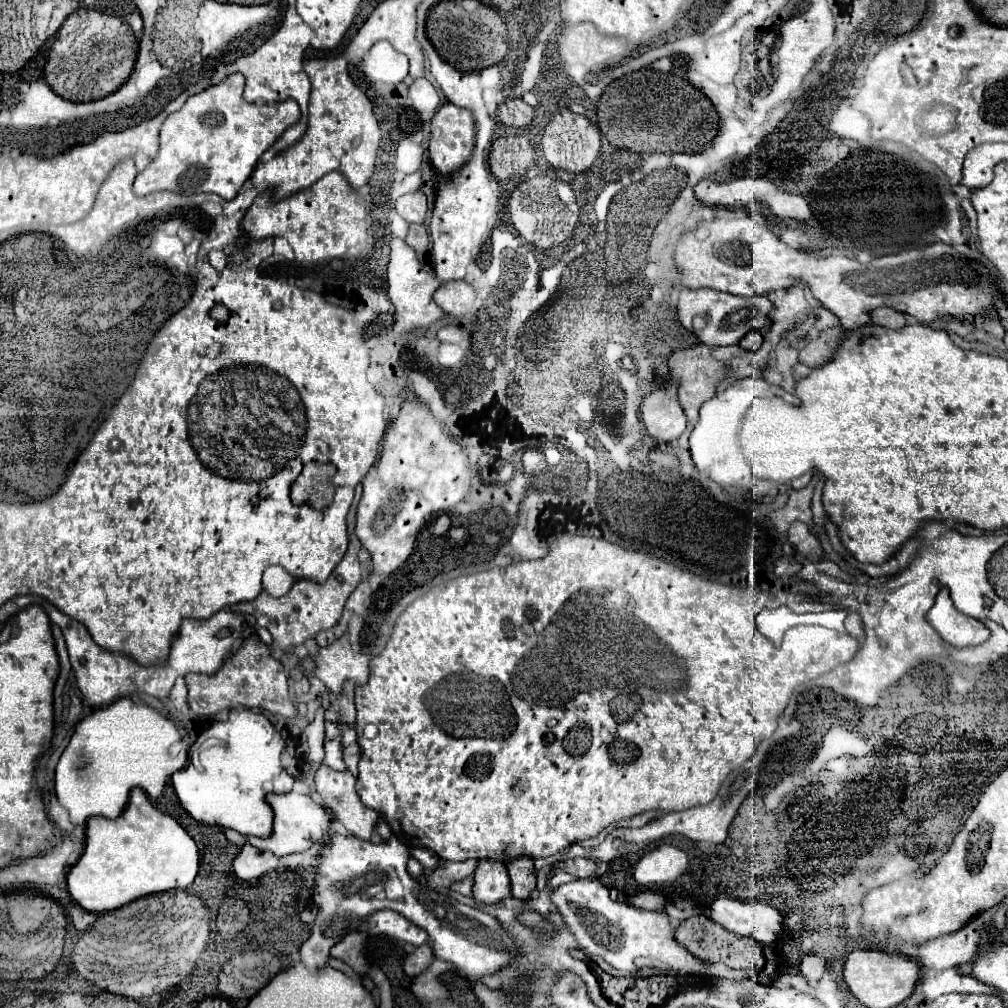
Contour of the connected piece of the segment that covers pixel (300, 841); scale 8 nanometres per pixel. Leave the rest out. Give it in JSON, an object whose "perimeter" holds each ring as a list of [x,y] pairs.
{"perimeter":[[[290,790],[288,794],[268,794],[268,804],[274,812],[272,834],[268,838],[248,838],[248,842],[260,850],[268,850],[274,856],[286,856],[294,852],[306,852],[312,844],[326,840],[326,830],[330,824],[330,814],[316,804],[308,794]]]}

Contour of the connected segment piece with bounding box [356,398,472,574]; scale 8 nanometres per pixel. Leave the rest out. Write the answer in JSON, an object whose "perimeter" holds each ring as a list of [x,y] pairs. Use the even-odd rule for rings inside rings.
{"perimeter":[[[420,398],[406,400],[398,412],[398,416],[388,424],[382,440],[380,440],[380,456],[372,470],[364,476],[362,486],[364,494],[358,504],[358,522],[356,522],[356,536],[360,538],[362,546],[372,554],[372,568],[374,572],[392,574],[400,568],[414,550],[414,540],[424,522],[430,518],[432,512],[446,512],[454,504],[458,504],[466,492],[470,490],[472,468],[464,448],[446,432],[444,424],[432,414],[428,404]]]}

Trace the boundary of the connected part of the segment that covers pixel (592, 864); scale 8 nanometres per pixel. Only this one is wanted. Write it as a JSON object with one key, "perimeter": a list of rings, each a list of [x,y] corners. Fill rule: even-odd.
{"perimeter":[[[572,858],[568,862],[560,862],[562,868],[566,864],[568,864],[568,872],[572,872],[572,876],[576,878],[594,878],[598,872],[596,860],[590,860],[590,858]]]}

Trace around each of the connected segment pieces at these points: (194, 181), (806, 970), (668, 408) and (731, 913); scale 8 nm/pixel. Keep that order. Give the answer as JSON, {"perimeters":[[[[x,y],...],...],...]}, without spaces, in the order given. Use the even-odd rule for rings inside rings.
{"perimeters":[[[[230,74],[220,84],[210,86],[202,90],[200,94],[194,94],[186,100],[186,104],[176,112],[170,114],[160,130],[160,152],[158,156],[136,176],[134,192],[138,196],[146,196],[150,192],[158,190],[170,190],[178,194],[198,194],[198,192],[214,192],[222,196],[224,200],[232,200],[242,184],[250,178],[252,170],[258,164],[258,158],[278,140],[280,134],[284,134],[290,126],[294,126],[300,120],[300,110],[296,100],[288,98],[280,104],[250,104],[242,98],[244,90],[244,76],[242,74]]],[[[813,954],[802,958],[799,969],[808,982],[818,982],[826,971],[826,960]]],[[[666,384],[644,396],[642,420],[652,438],[658,442],[670,442],[678,438],[686,428],[684,410],[676,398],[676,386]]],[[[720,898],[710,906],[710,918],[720,922],[734,934],[774,942],[782,932],[782,916],[768,904],[750,904],[730,898]]]]}

